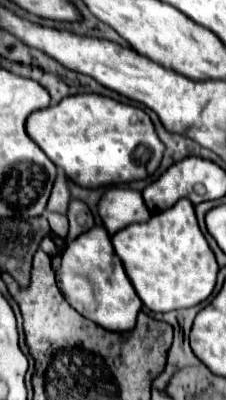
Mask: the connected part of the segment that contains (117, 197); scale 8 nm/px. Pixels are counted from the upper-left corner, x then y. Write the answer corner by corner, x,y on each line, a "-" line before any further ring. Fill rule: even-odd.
108,189
98,203
98,215
110,235
132,223
150,219
140,191
134,189

